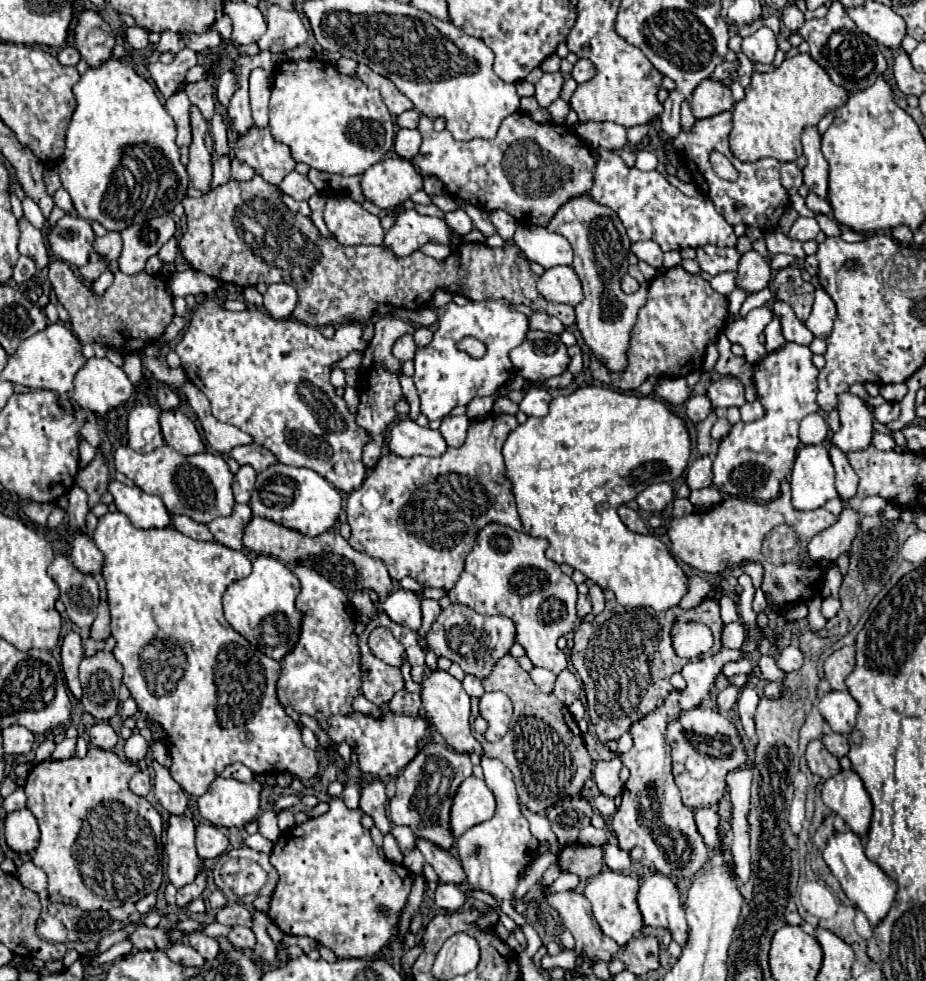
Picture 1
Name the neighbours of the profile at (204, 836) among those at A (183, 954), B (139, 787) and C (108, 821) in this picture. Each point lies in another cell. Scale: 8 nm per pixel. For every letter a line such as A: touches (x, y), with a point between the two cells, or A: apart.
A: apart
B: apart
C: apart

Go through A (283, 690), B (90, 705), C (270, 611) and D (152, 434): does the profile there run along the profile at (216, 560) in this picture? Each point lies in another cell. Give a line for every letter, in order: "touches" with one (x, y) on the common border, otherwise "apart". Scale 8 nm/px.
A: touches (275, 686)
B: touches (120, 665)
C: touches (251, 643)
D: apart

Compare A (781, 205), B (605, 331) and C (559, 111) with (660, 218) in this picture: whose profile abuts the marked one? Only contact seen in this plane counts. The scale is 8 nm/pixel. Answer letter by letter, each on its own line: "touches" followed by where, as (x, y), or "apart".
A: touches (715, 208)
B: touches (616, 214)
C: apart

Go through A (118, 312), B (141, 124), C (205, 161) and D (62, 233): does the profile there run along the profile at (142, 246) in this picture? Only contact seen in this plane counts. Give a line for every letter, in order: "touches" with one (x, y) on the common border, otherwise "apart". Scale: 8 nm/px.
A: touches (130, 274)
B: touches (144, 221)
C: apart
D: apart

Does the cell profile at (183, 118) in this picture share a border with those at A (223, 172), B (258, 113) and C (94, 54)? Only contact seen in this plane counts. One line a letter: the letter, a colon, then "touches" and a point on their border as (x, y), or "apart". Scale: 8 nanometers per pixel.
A: apart
B: apart
C: apart

